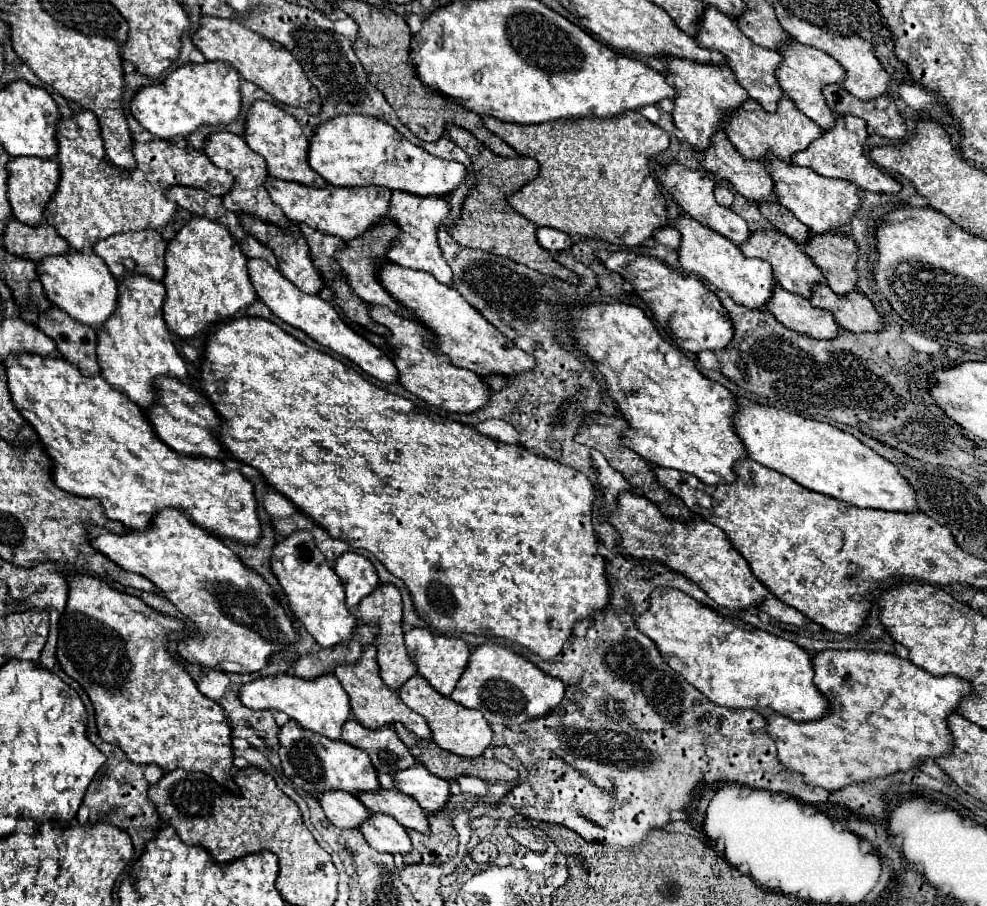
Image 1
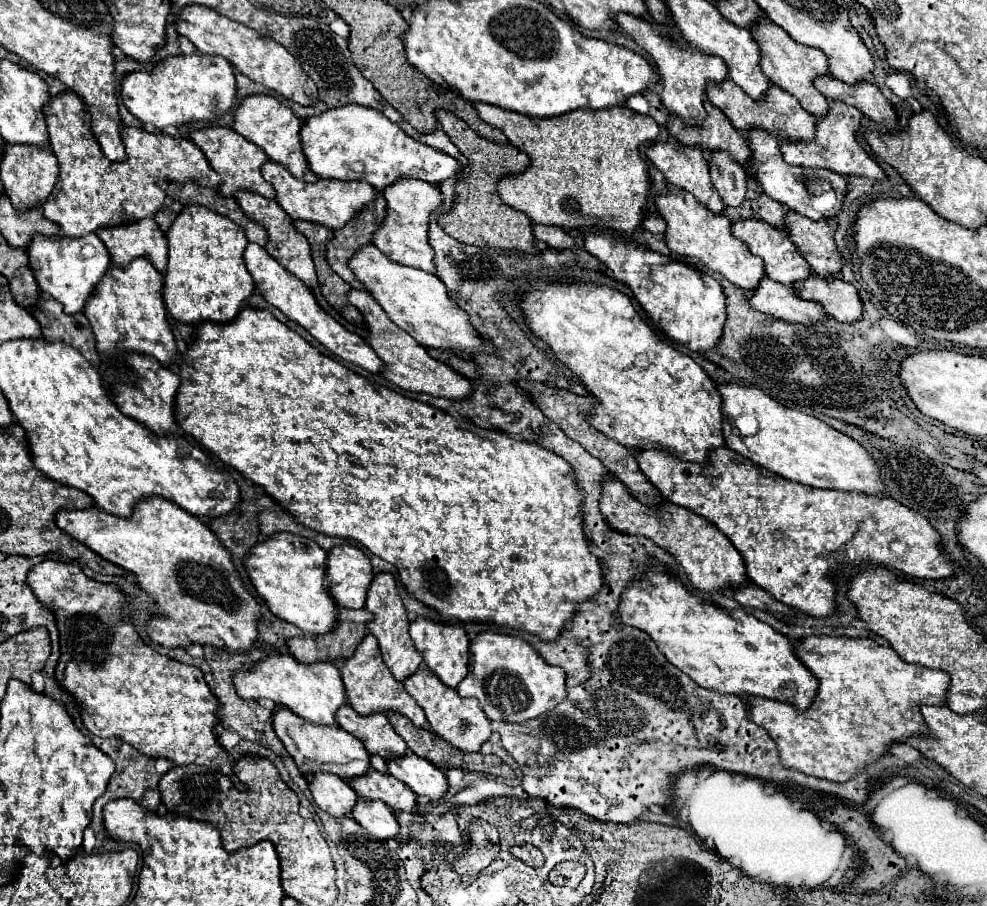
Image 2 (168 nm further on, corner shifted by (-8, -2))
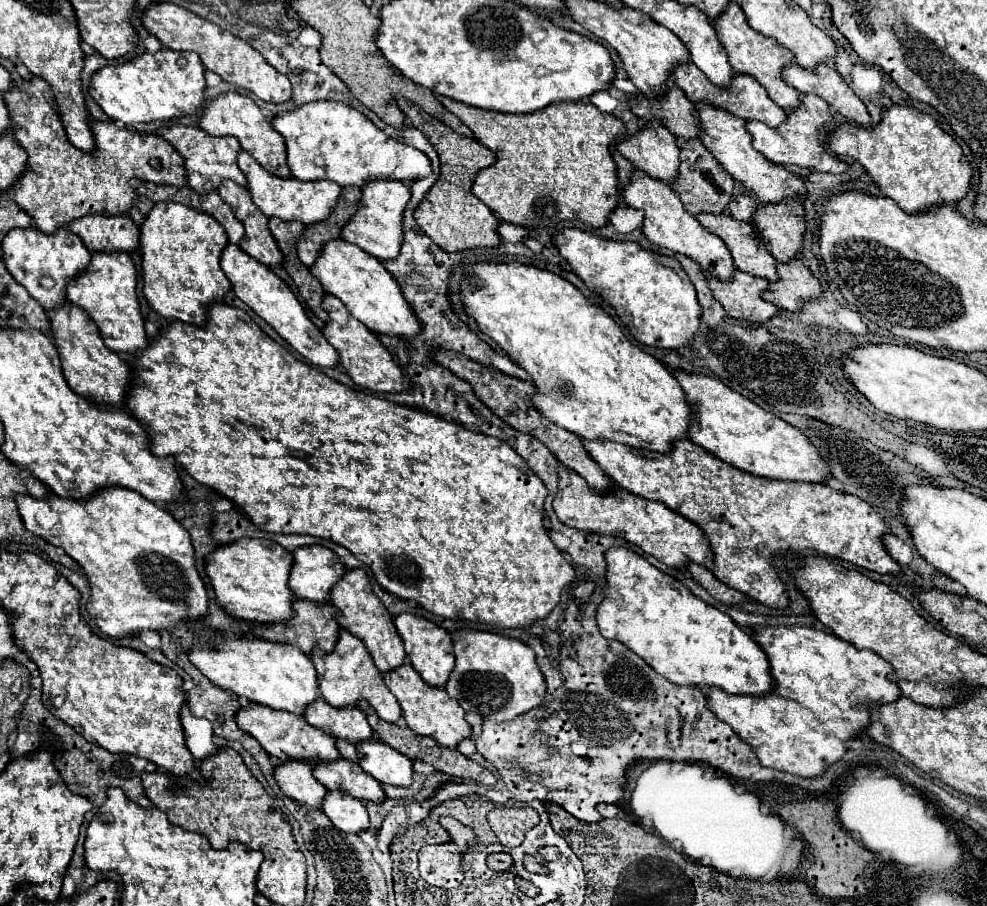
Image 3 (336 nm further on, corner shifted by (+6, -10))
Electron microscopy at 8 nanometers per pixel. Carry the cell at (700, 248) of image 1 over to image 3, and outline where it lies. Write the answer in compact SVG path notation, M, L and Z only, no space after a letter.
M634 171L632 181L626 185L622 195L630 207L644 211L642 231L650 239L650 243L694 259L702 267L702 271L710 277L716 277L720 281L730 281L734 277L736 267L732 263L730 249L724 245L724 241L720 237L714 237L712 233L708 233L692 213L686 213L682 201L674 195L670 185L666 185L658 179L652 179L642 171Z

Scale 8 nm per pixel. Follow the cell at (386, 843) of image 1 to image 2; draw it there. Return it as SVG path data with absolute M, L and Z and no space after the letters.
M364 799L356 801L352 817L378 839L396 837L400 831L392 809L388 809L388 805L384 805L382 801L364 801Z

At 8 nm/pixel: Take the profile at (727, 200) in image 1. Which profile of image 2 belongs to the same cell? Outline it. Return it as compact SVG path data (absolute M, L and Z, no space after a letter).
M724 151L710 153L708 165L712 183L722 197L722 203L726 207L738 207L746 195L746 169L738 161L732 161L732 155Z

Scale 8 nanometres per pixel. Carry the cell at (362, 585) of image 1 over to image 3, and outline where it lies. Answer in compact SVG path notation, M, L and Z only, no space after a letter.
M322 545L300 547L294 551L294 569L290 573L290 589L298 599L328 605L334 583L348 569L340 557Z

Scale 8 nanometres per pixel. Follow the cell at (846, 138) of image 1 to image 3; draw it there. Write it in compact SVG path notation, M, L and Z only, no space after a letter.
M802 95L802 105L794 111L788 111L786 123L782 123L778 129L770 129L766 123L758 123L758 121L746 123L746 129L754 139L754 149L760 151L772 163L796 165L796 167L804 167L810 171L824 171L824 173L844 173L848 171L850 165L830 155L826 151L824 137L820 135L828 129L830 121L832 121L830 107L824 99L820 99L818 95Z

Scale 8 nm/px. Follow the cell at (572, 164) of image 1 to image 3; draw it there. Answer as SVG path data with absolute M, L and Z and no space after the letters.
M438 97L438 99L442 101L442 105L444 105L450 113L454 113L464 125L468 125L468 127L474 131L474 135L476 135L476 139L478 139L480 143L484 143L488 149L492 149L494 155L498 157L492 167L486 167L484 171L480 171L480 173L476 175L474 185L472 185L472 193L474 193L478 199L482 199L482 203L486 203L486 205L496 213L498 219L502 219L502 221L506 221L506 223L520 225L520 227L528 227L528 229L554 227L554 225L558 225L560 221L580 221L580 223L584 223L584 225L588 225L588 227L592 227L592 229L600 229L600 227L604 227L604 225L610 221L610 215L612 215L614 209L618 207L618 197L620 197L620 195L618 195L618 171L616 171L616 163L614 163L612 155L610 155L610 145L612 145L614 141L618 141L618 139L626 133L626 125L624 125L618 117L614 117L614 115L610 115L610 113L598 111L598 107L594 107L592 103L582 103L582 105L552 105L550 109L546 109L546 113L534 113L534 117L502 117L502 113L486 113L484 109L470 109L468 105L462 105L462 103L458 103L458 101L450 101L448 97Z

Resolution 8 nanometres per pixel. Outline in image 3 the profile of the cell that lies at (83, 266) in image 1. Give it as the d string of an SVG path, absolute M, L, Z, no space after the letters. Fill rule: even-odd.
M30 227L6 233L2 241L2 259L10 275L28 289L30 297L34 297L46 311L52 311L66 301L68 285L74 281L74 277L78 277L78 273L82 273L82 269L90 265L92 255L82 239L66 227L58 229L54 235L46 235L36 227ZM42 281L50 281L50 285L46 287Z

